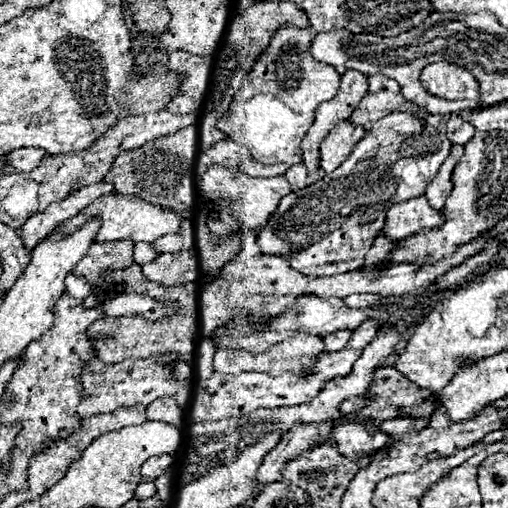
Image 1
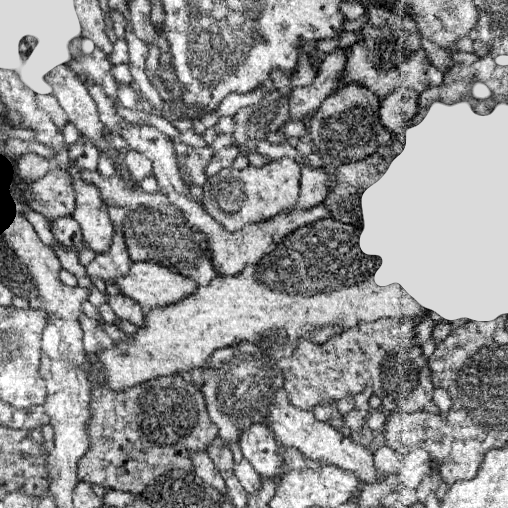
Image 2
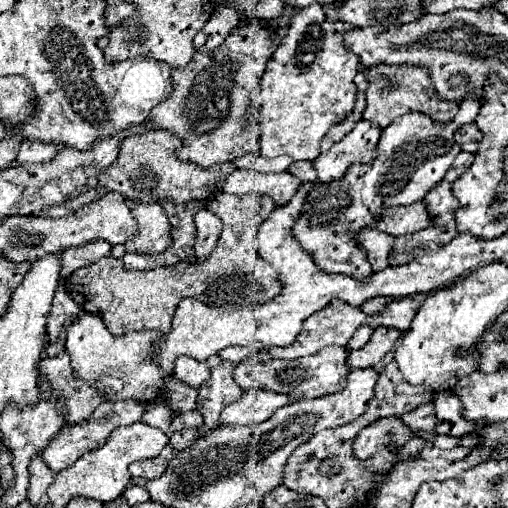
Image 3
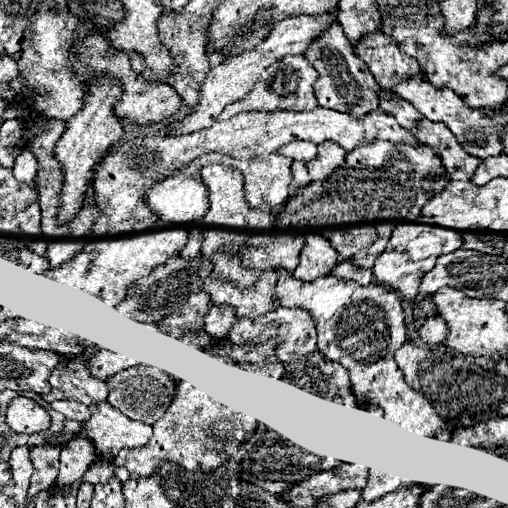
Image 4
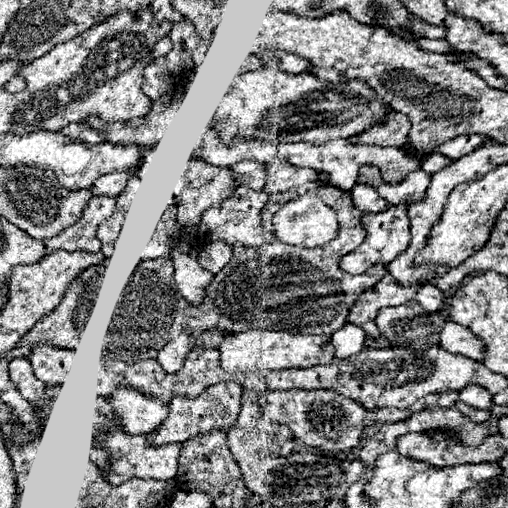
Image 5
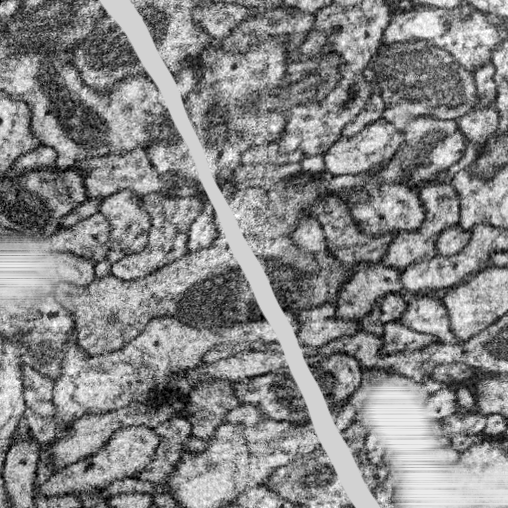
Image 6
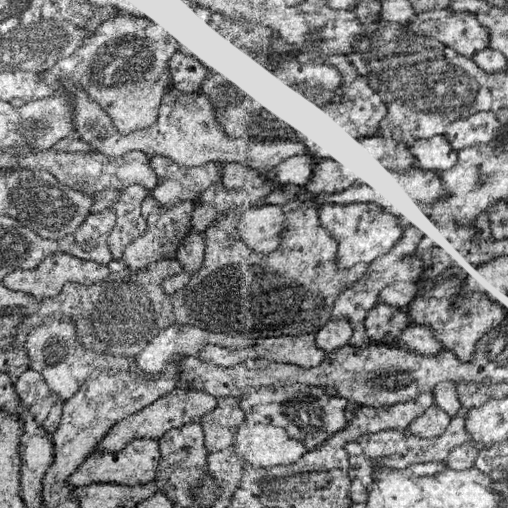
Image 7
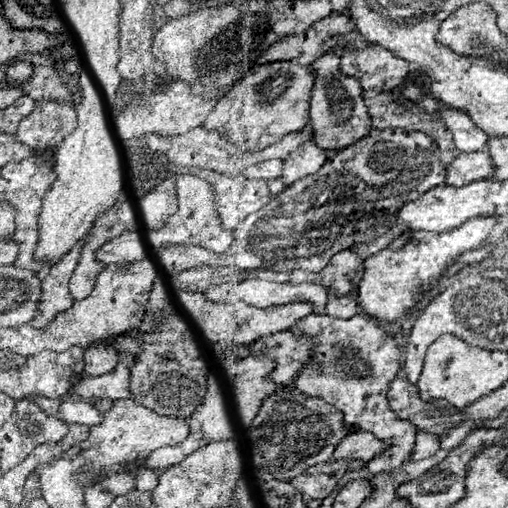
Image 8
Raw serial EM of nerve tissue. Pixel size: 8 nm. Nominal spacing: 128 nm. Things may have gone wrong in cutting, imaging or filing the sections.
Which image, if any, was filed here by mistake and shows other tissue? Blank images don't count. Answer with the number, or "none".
2

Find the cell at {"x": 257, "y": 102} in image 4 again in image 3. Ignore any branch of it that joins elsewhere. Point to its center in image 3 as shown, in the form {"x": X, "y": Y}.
{"x": 309, "y": 87}

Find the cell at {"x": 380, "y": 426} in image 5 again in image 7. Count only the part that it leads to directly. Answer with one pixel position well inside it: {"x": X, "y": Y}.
{"x": 399, "y": 448}

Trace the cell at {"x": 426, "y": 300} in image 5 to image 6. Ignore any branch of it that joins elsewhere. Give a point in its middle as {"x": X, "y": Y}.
{"x": 360, "y": 295}

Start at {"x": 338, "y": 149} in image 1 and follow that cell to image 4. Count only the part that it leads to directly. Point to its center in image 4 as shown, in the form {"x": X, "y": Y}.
{"x": 347, "y": 86}

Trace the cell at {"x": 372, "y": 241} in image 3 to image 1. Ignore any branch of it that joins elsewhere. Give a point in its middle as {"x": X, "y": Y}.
{"x": 380, "y": 250}

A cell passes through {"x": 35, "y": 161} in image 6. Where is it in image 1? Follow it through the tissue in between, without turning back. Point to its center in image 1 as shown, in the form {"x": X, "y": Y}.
{"x": 24, "y": 160}

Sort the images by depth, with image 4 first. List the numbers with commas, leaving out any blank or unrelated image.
4, 8, 1, 3, 6, 7, 5

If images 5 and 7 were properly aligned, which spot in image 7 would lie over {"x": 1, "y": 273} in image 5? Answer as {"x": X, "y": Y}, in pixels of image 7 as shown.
{"x": 9, "y": 278}

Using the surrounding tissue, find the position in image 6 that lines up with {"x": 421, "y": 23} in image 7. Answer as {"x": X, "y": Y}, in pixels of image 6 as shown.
{"x": 422, "y": 25}

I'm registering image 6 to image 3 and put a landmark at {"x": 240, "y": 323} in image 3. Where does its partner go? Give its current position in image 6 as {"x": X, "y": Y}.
{"x": 226, "y": 329}

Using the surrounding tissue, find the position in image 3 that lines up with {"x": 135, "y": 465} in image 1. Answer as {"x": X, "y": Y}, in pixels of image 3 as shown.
{"x": 122, "y": 463}

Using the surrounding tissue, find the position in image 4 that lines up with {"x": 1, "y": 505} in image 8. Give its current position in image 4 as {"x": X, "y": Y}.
{"x": 6, "y": 488}

